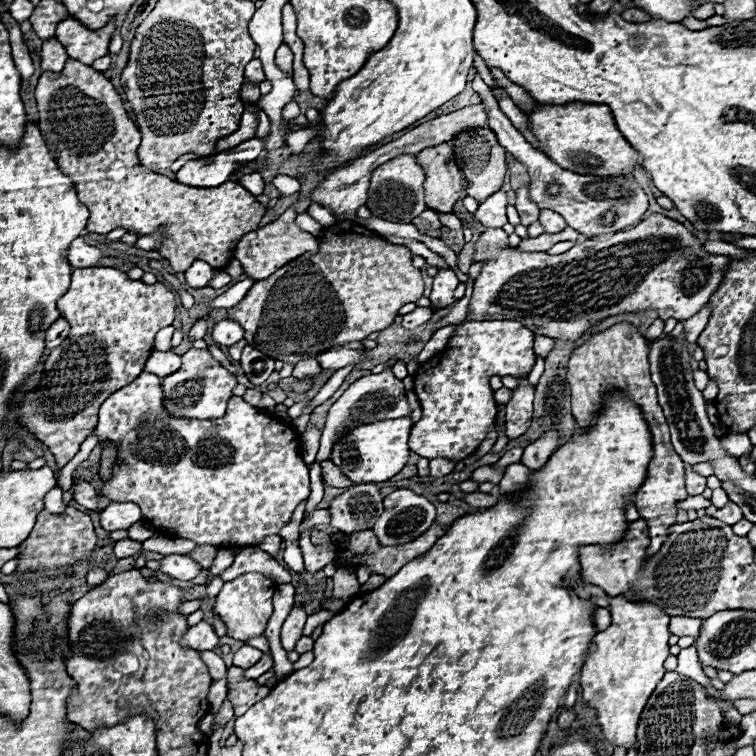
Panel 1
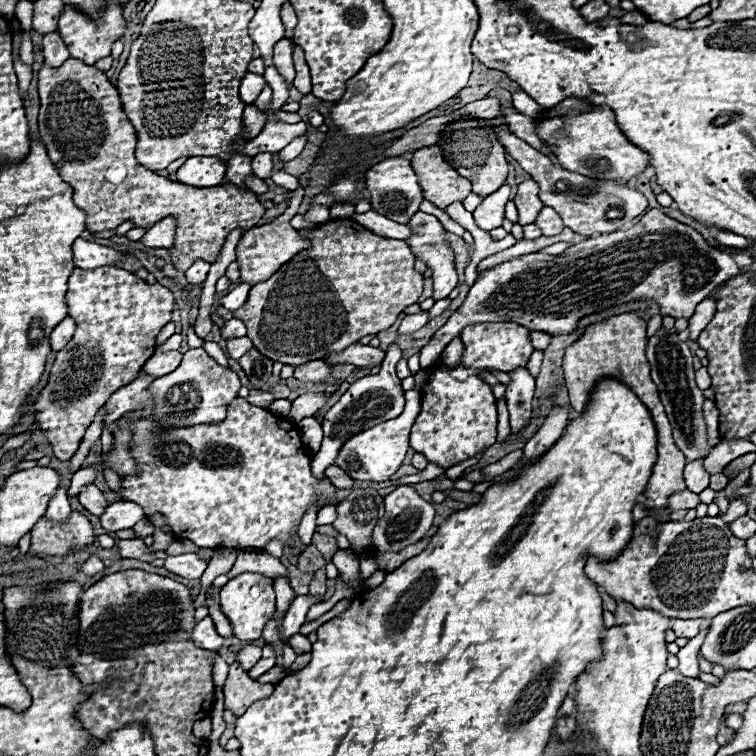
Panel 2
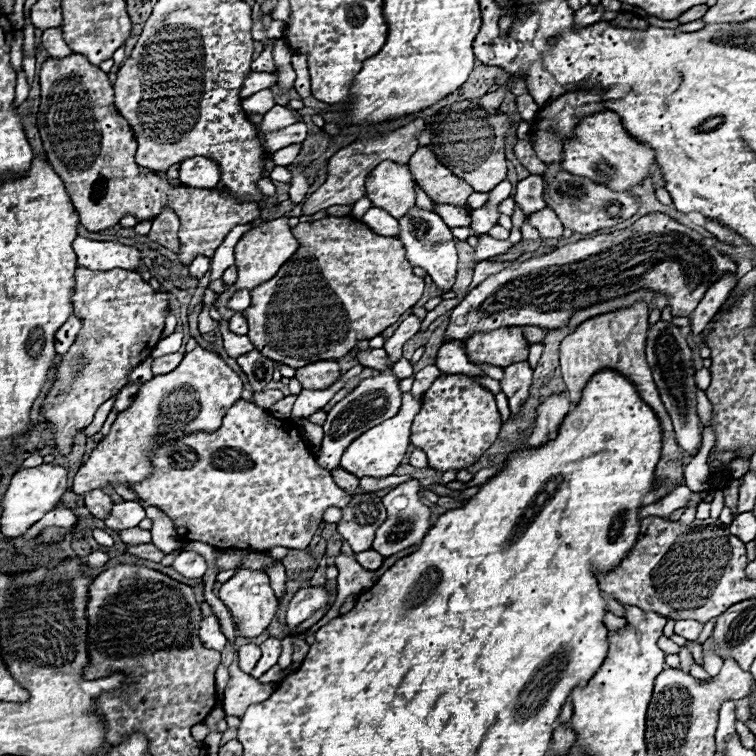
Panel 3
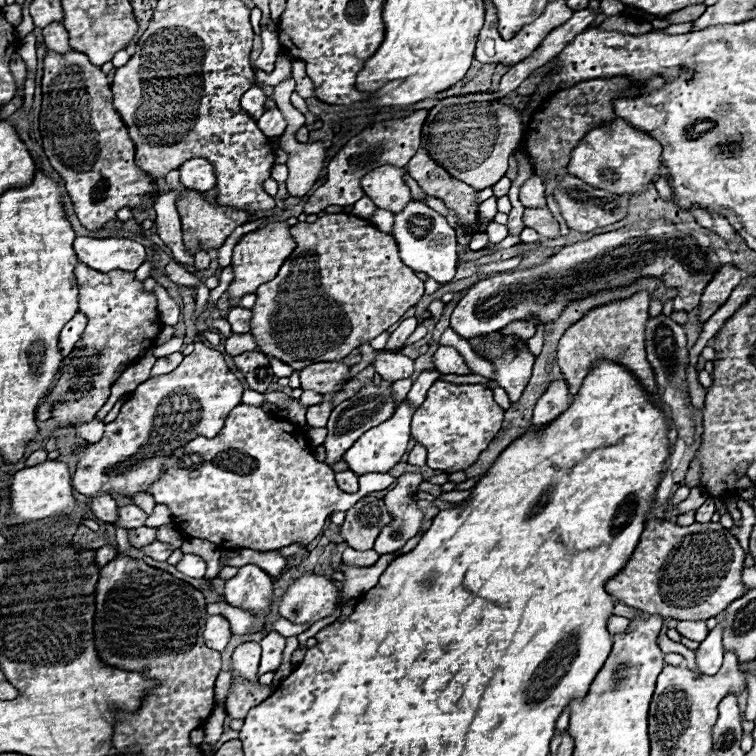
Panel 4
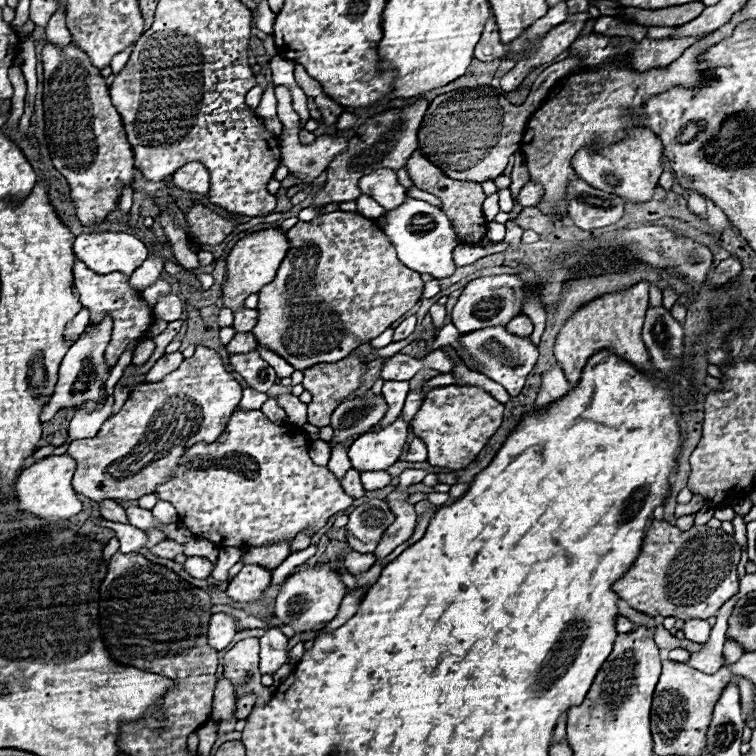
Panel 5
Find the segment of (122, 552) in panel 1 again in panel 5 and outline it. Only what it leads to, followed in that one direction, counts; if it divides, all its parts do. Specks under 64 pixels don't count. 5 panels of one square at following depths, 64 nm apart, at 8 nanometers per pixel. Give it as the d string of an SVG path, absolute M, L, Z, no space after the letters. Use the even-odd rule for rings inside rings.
M164 540L164 542L150 548L150 552L160 556L160 558L174 558L176 554L182 554L182 550L184 550L184 546L174 542L174 540Z

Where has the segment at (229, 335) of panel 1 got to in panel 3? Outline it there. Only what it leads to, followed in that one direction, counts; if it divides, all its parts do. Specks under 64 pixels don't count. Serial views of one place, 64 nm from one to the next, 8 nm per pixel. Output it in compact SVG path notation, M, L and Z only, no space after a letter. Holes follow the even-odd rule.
M236 312L228 322L230 322L230 332L232 332L232 334L238 334L238 336L244 336L244 334L246 334L248 324L246 324L244 316L240 316L240 312Z

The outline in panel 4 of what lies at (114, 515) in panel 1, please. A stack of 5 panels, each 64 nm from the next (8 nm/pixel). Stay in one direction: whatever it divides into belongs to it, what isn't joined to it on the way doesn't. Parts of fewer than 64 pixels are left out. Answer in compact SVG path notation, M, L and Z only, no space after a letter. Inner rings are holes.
M128 504L128 506L118 508L118 518L112 524L118 528L140 528L140 526L144 526L146 518L148 516L144 514L142 508L138 508L136 504Z

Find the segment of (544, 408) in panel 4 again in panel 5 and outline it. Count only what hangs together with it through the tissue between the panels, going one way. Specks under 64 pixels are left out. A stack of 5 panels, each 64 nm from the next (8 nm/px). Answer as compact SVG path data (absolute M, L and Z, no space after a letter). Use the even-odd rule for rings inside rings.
M558 366L548 370L542 376L542 390L538 392L538 398L536 398L536 410L548 408L550 404L564 398L568 392L570 392L570 384L568 384L564 372Z

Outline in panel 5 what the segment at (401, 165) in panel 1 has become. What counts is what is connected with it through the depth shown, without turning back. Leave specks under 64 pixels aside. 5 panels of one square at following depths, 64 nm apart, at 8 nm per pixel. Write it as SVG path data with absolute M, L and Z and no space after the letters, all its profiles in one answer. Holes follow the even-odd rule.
M380 168L372 174L366 174L358 182L362 194L372 196L386 212L398 208L406 200L406 188L398 182L396 170Z

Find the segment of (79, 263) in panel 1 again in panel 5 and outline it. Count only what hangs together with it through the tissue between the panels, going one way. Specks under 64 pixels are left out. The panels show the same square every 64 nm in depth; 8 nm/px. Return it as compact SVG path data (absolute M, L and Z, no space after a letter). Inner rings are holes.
M122 232L80 234L74 240L74 254L94 272L124 272L132 274L146 258L146 246Z

